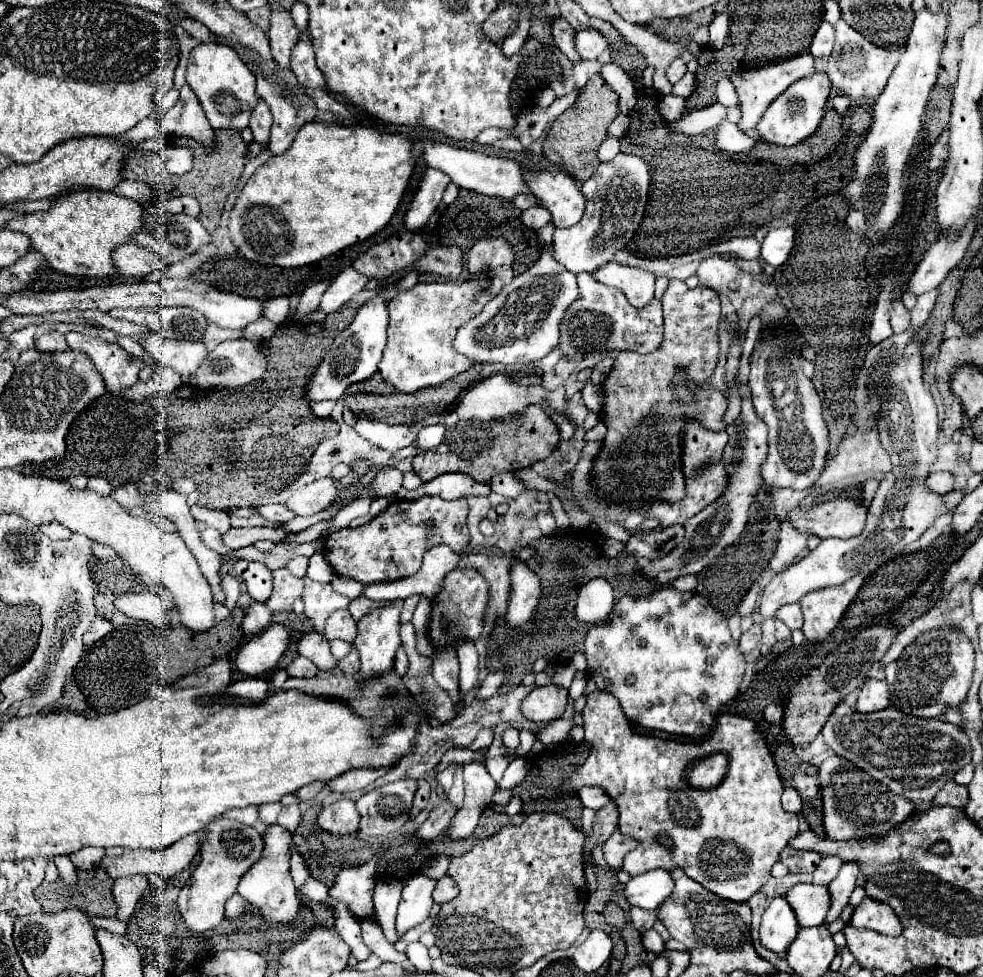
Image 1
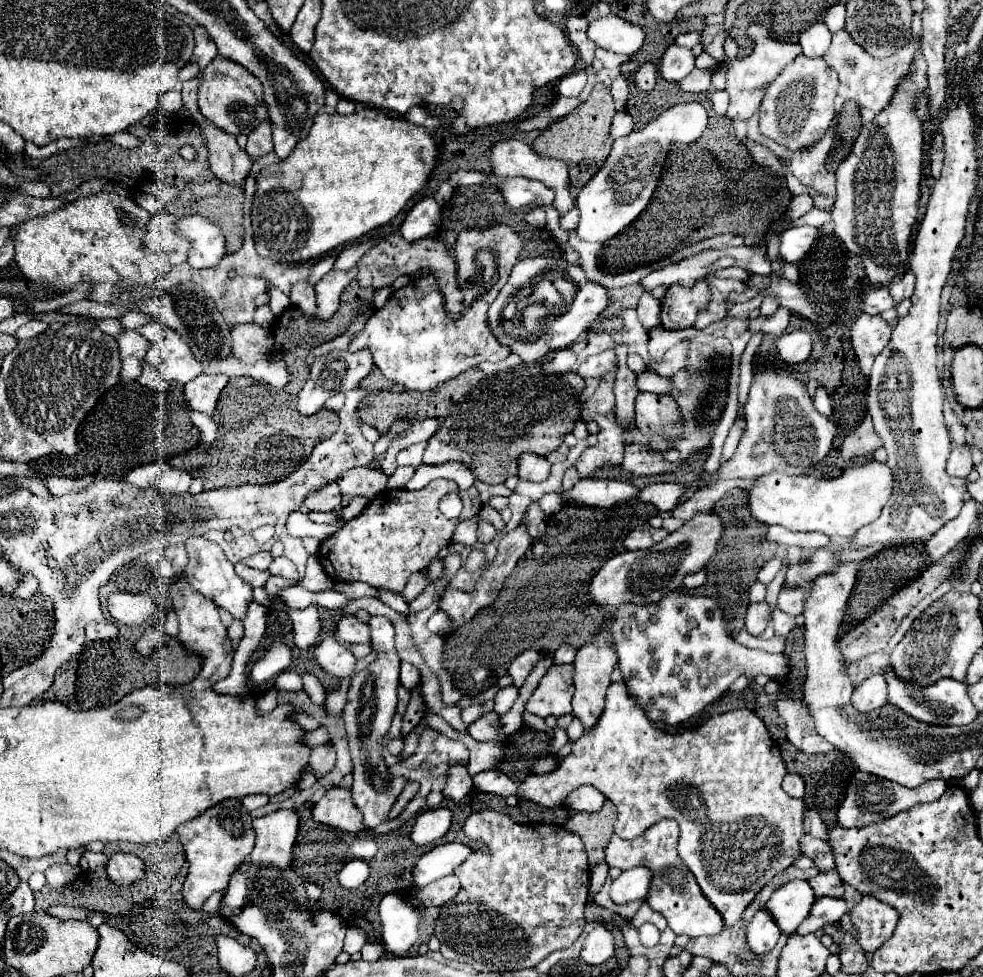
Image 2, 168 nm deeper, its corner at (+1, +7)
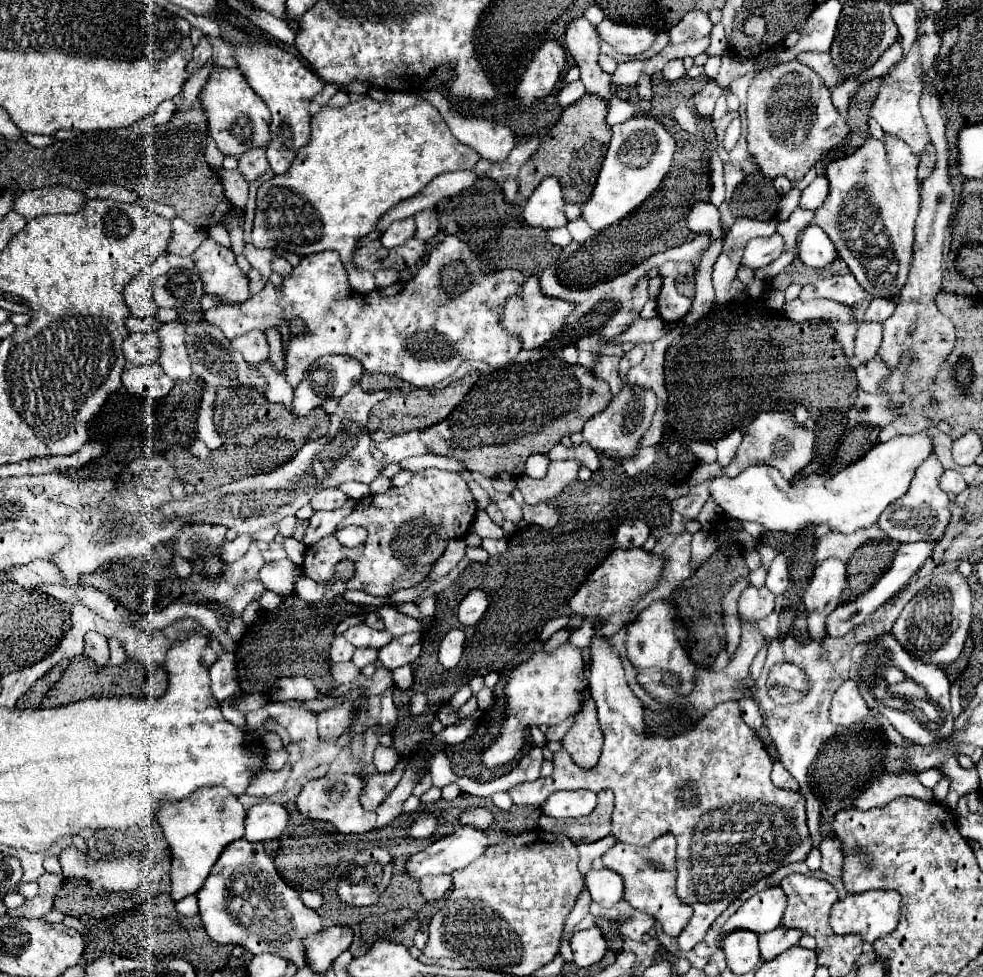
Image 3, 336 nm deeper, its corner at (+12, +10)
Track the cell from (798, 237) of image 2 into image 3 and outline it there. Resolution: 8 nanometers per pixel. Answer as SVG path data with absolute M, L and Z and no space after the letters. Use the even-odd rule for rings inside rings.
M807 225L799 235L799 259L809 267L825 267L837 259L837 251L819 225Z

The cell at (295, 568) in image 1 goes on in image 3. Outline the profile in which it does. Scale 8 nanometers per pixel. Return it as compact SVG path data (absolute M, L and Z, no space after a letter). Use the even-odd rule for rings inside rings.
M349 497L349 501L341 509L335 509L335 511L317 511L310 518L310 525L303 536L302 543L306 547L311 547L311 545L318 543L321 537L325 537L327 533L335 531L337 523L353 511L355 503L357 501L353 497Z

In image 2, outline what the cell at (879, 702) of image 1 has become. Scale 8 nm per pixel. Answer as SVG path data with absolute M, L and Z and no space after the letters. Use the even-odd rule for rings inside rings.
M882 674L866 678L852 694L852 706L858 712L872 712L886 704L886 682Z

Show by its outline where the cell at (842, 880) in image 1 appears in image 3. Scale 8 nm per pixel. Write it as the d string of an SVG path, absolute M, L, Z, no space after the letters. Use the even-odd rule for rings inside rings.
M779 925L777 929L769 931L769 933L763 933L759 939L759 949L761 949L761 957L763 961L769 961L773 957L777 957L779 953L783 953L785 949L793 947L799 943L801 939L801 929L787 929L783 925Z

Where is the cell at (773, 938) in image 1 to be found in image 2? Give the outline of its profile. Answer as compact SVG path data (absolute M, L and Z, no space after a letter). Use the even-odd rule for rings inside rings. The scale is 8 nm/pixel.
M758 910L746 926L746 948L752 954L770 952L776 946L780 936L782 932L772 920L772 916L766 910Z

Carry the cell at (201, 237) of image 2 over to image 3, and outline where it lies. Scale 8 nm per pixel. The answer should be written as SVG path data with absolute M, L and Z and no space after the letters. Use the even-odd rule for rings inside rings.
M217 241L201 245L191 255L195 267L203 271L203 291L219 295L227 303L249 299L249 279L235 263L235 255Z

